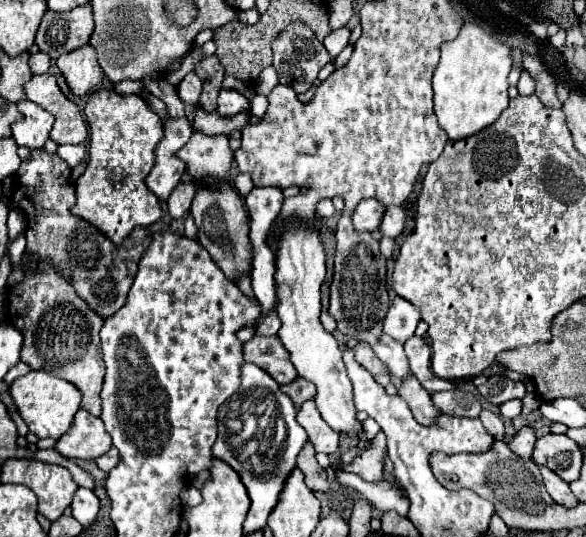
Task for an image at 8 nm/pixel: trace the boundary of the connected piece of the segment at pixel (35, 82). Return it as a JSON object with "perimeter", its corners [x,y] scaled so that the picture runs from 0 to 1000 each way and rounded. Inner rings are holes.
{"perimeter":[[[78,134],[78,138],[58,138],[51,153],[41,160],[44,182],[82,205],[96,227],[85,242],[85,257],[96,268],[140,268],[150,257],[150,235],[133,205],[133,197],[116,186],[99,153],[96,142]]]}

